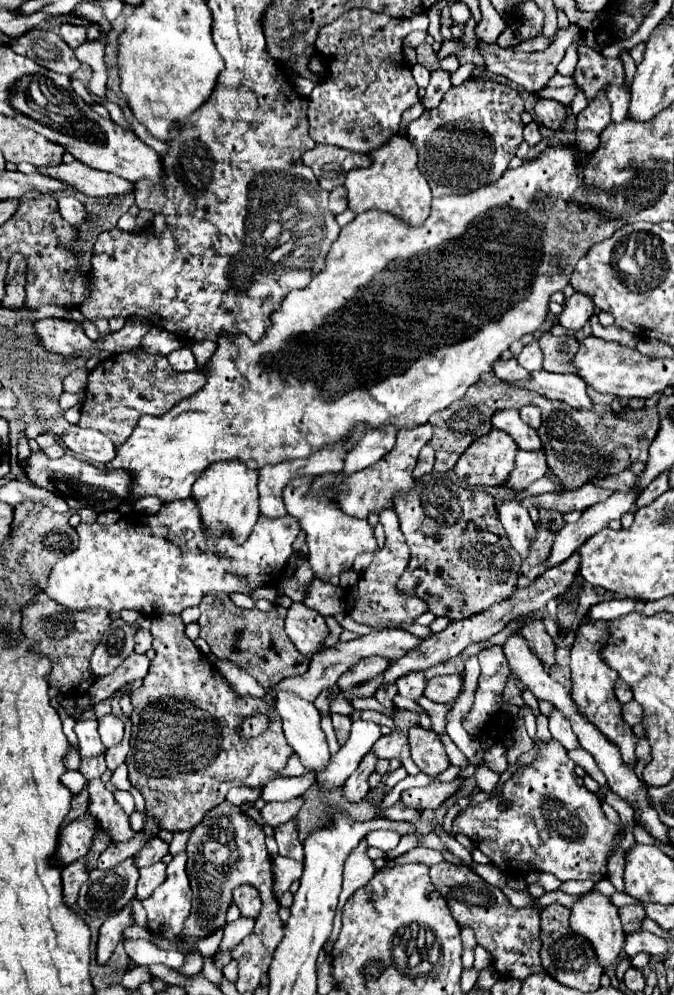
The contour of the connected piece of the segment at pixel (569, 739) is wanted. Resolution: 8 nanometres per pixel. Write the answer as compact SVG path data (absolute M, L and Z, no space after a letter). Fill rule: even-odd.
M554 709L548 719L550 719L550 733L552 733L552 737L554 737L556 741L560 741L568 751L580 747L578 737L574 735L570 723L564 719L564 715L562 715L558 709Z

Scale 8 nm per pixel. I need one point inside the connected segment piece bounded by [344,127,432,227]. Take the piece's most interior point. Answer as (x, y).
(392, 183)

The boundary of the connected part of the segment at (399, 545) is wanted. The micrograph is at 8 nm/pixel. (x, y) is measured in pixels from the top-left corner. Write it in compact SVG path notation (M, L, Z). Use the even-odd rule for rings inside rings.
M382 511L380 513L380 523L382 523L384 533L386 533L386 543L374 555L374 561L368 565L368 569L360 575L358 583L354 587L350 587L350 591L346 595L348 615L356 623L372 627L372 631L398 629L404 623L414 623L416 617L420 617L422 613L428 611L428 603L424 603L424 599L420 599L416 595L404 595L402 591L396 591L396 583L398 583L404 567L408 567L408 559L410 559L410 551L408 551L404 535L400 531L400 523L398 523L396 513L394 511Z

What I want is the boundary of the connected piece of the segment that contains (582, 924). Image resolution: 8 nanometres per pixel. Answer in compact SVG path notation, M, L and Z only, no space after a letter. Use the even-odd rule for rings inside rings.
M586 893L572 907L570 927L588 939L602 967L616 963L624 947L624 931L620 927L618 909L600 893Z

